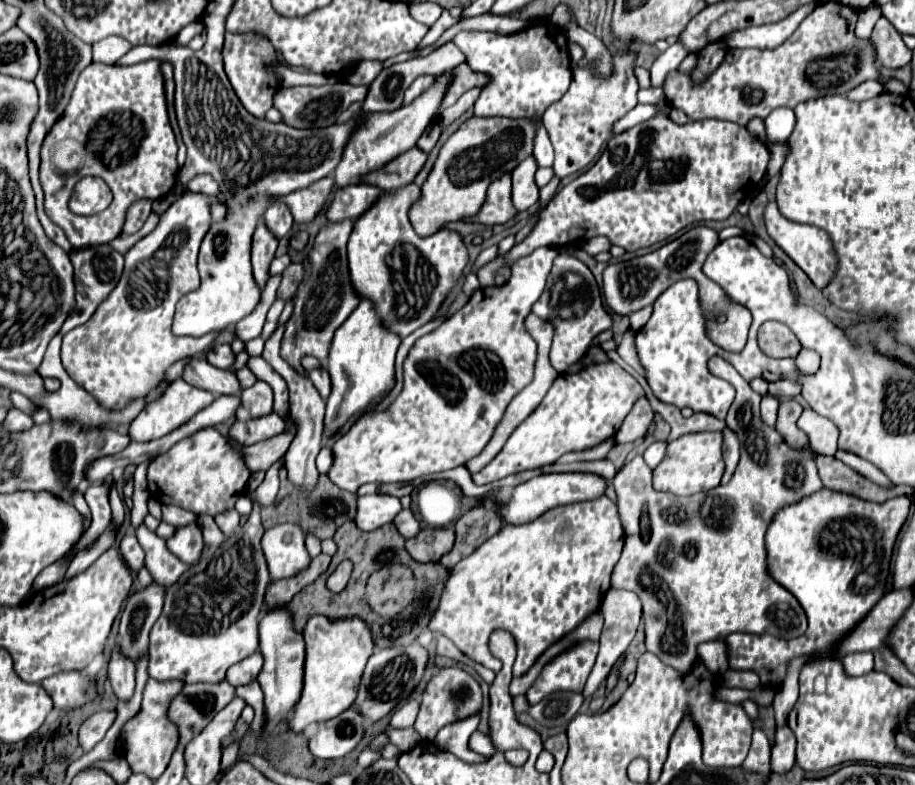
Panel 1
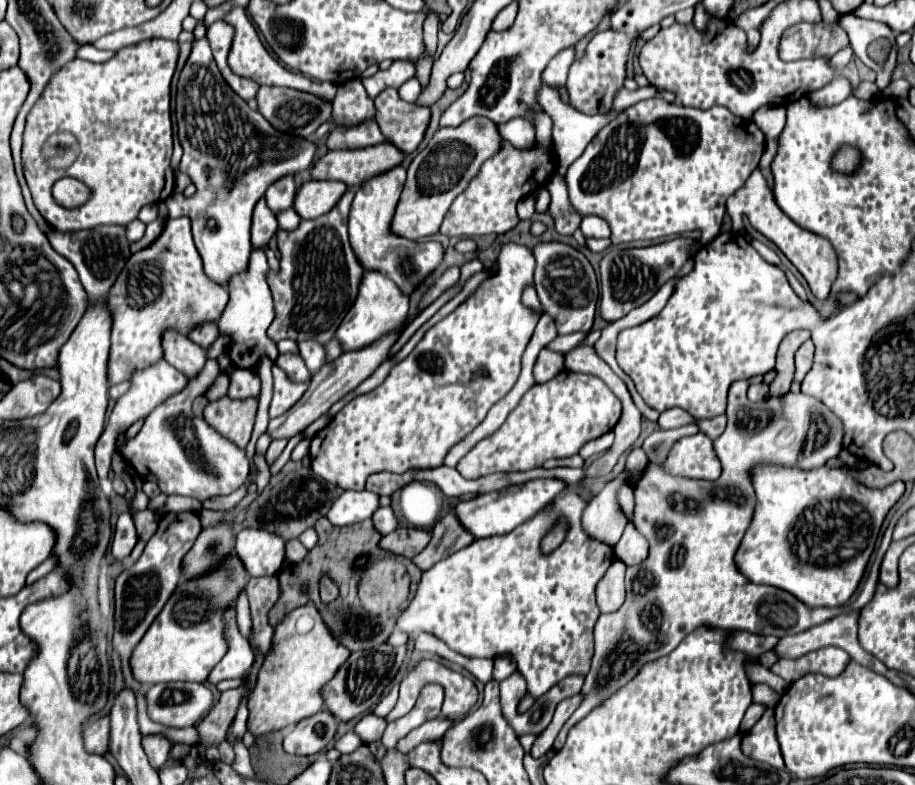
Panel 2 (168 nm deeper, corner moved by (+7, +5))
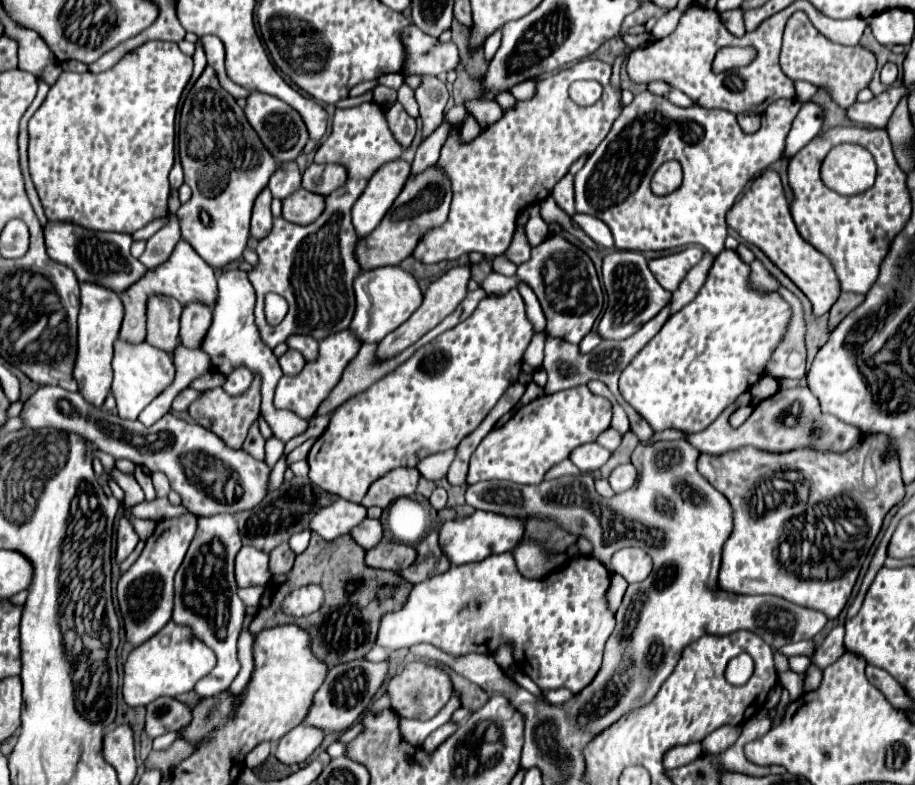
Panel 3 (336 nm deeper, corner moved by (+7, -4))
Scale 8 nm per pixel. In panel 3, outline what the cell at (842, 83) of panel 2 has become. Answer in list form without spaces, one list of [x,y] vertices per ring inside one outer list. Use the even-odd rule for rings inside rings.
[[[812,100],[802,102],[794,126],[786,138],[782,158],[792,158],[800,148],[804,148],[822,130],[822,124],[824,124],[824,108]]]

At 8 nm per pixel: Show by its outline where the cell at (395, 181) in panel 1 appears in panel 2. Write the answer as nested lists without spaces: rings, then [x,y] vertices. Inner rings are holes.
[[[392,143],[354,151],[328,151],[316,159],[310,173],[312,179],[334,179],[346,183],[348,187],[358,187],[372,175],[400,165],[402,159],[402,151],[398,151]]]

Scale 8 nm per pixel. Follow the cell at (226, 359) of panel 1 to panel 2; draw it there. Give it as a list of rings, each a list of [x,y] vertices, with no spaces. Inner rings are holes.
[[[204,323],[204,327],[194,327],[192,331],[188,331],[188,339],[192,339],[194,343],[198,343],[204,349],[208,349],[218,335],[220,333],[218,333],[216,323]]]

